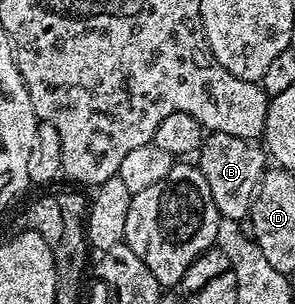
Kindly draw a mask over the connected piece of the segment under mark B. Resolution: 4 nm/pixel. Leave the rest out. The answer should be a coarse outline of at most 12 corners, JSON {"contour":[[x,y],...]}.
{"contour":[[204,135],[197,167],[220,217],[248,219],[268,164],[258,143]]}

